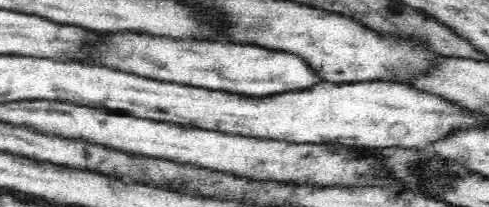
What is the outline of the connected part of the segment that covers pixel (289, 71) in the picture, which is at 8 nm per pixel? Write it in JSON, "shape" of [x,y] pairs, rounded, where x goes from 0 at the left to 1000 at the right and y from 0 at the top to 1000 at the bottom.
{"shape":[[[254,150],[192,155],[192,198],[172,208],[174,304],[221,319],[264,357],[317,382],[323,396],[458,440],[507,469],[573,459],[589,440],[618,440],[658,401],[630,309],[599,256],[556,242],[521,213],[479,213],[466,198],[389,198],[309,159]]]}

